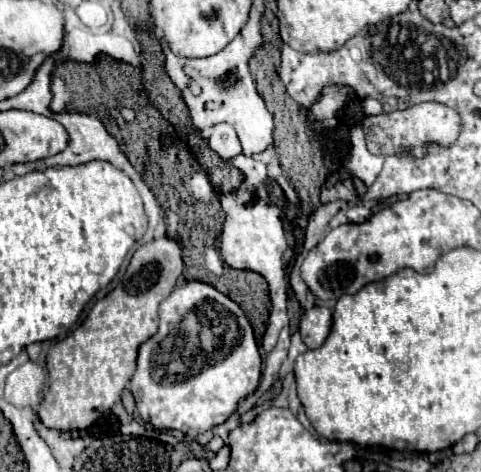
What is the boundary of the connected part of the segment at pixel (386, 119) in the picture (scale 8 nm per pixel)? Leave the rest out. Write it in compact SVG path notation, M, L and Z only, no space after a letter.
M420 102L412 104L406 110L368 116L362 122L362 130L366 132L366 146L372 154L390 156L390 154L408 154L412 158L424 158L428 152L428 144L450 146L456 142L460 134L460 116L454 108L440 102Z

